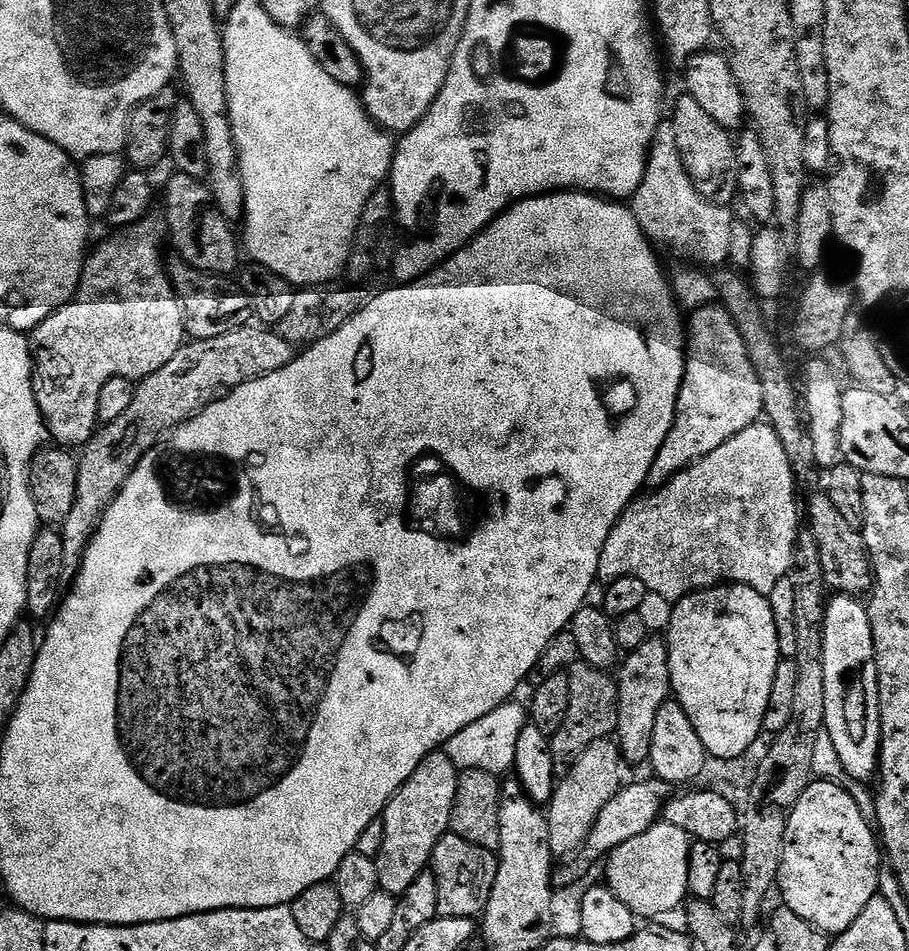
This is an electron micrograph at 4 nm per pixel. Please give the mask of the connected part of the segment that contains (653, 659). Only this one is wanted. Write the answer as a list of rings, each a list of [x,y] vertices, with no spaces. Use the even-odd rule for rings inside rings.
[[[649,635],[638,650],[627,653],[619,661],[620,673],[614,680],[616,698],[616,729],[614,741],[620,747],[620,756],[628,764],[648,764],[650,738],[658,710],[669,703],[671,684],[668,678],[668,646],[659,635]]]

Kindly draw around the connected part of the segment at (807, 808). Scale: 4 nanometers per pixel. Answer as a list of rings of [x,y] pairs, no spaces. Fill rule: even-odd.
[[[823,778],[817,779],[808,785],[802,798],[798,798],[794,810],[788,815],[778,877],[778,892],[780,888],[781,894],[784,895],[783,907],[788,908],[797,919],[825,934],[844,932],[877,895],[876,867],[879,866],[880,860],[882,864],[877,833],[860,812],[854,798],[850,798],[850,794],[842,790],[839,784]]]

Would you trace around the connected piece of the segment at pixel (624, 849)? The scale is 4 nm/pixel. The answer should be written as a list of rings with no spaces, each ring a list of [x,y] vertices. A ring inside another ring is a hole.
[[[663,822],[652,825],[646,834],[622,842],[606,857],[608,884],[606,888],[624,905],[631,915],[652,922],[655,916],[664,916],[685,903],[688,890],[688,862],[690,859],[690,837],[676,826]]]

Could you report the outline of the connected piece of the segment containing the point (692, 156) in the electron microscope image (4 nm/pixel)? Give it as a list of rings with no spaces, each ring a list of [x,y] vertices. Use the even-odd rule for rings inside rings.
[[[681,96],[672,112],[670,138],[676,144],[684,173],[692,183],[692,189],[701,199],[711,202],[723,201],[723,196],[727,194],[728,188],[730,192],[730,185],[734,180],[736,149],[733,137],[728,137],[731,135],[727,129],[709,119],[702,106],[698,106],[698,102],[694,102],[692,96]]]

